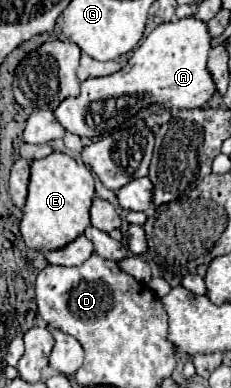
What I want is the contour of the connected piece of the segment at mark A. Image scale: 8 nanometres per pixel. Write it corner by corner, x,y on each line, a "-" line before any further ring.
195,16
159,24
143,44
135,48
127,66
117,74
81,82
81,94
77,98
65,98
53,114
67,132
81,138
95,138
113,130
153,102
159,102
165,108
205,106
215,94
215,82
207,70
211,40
207,22
197,20

